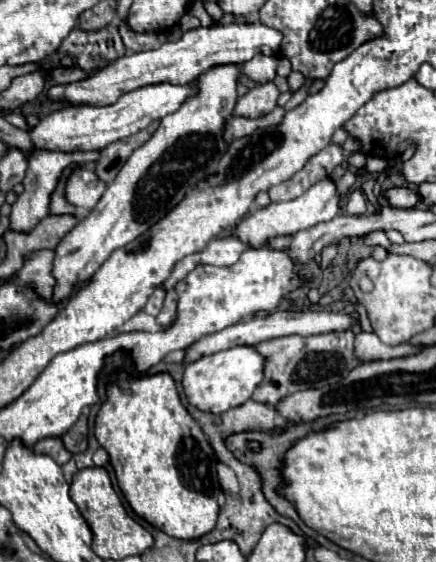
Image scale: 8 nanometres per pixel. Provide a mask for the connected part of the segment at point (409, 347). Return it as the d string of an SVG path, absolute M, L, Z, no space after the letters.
M358 333L356 341L354 341L354 355L358 357L358 361L366 363L366 361L378 361L378 359L392 359L392 357L410 357L414 353L420 353L420 345L412 345L412 343L402 343L396 347L390 347L386 343L380 343L378 337L374 333Z

